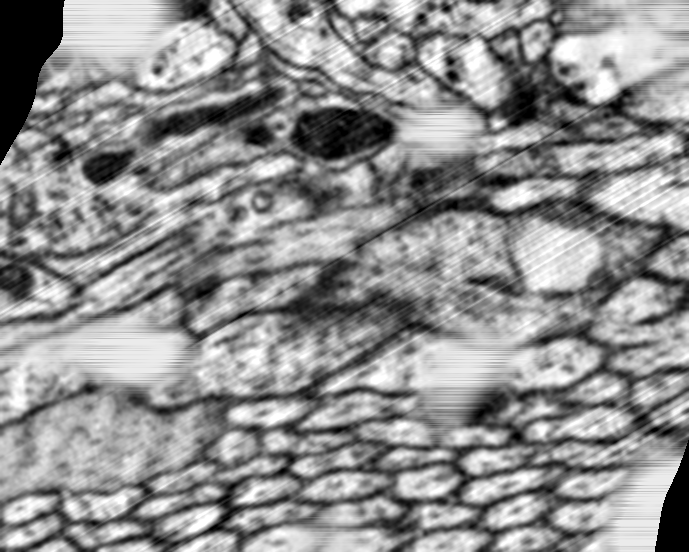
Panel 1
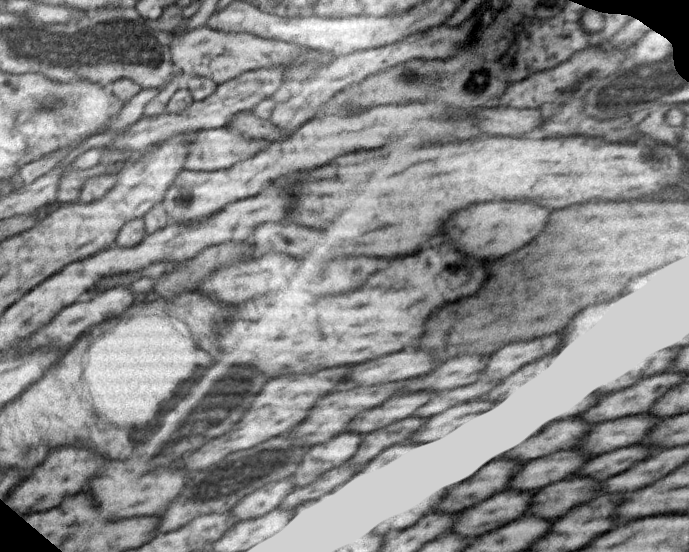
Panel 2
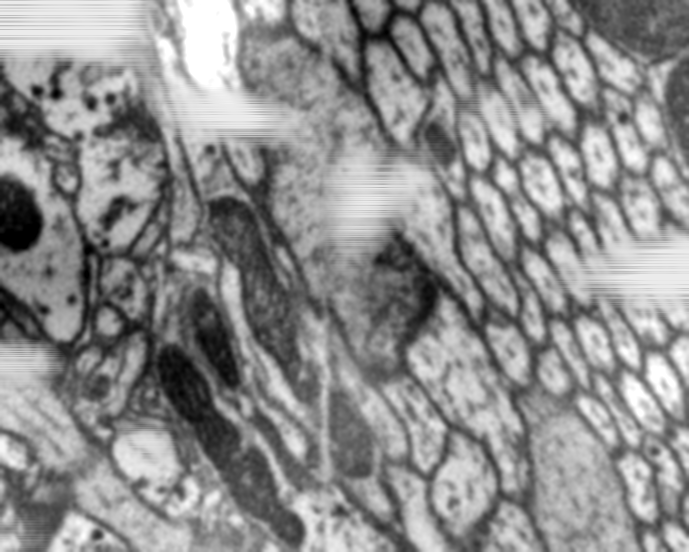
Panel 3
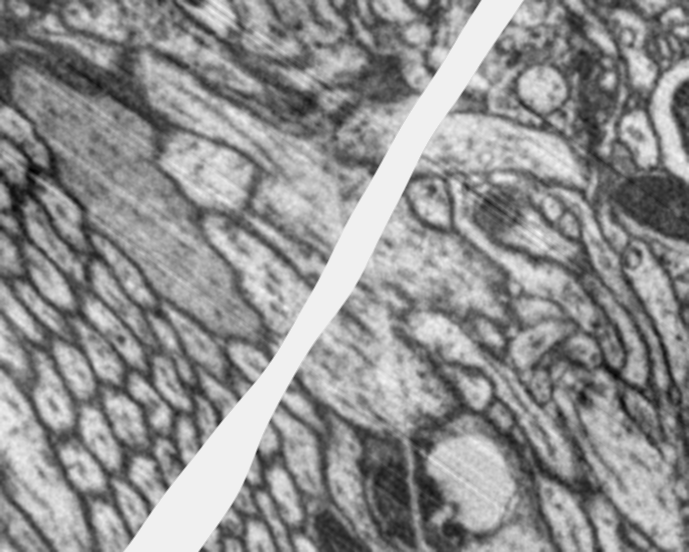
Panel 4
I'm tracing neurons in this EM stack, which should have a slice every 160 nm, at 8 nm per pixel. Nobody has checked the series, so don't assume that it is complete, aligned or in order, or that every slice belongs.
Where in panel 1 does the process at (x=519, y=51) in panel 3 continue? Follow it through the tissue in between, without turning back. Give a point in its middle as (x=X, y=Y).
(x=597, y=485)

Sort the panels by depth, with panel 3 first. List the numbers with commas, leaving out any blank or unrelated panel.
3, 1, 2, 4

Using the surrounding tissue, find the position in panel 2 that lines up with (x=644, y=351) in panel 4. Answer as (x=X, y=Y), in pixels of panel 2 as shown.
(x=57, y=171)

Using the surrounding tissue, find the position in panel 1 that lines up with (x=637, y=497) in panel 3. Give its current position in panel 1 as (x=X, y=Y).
(x=58, y=505)

